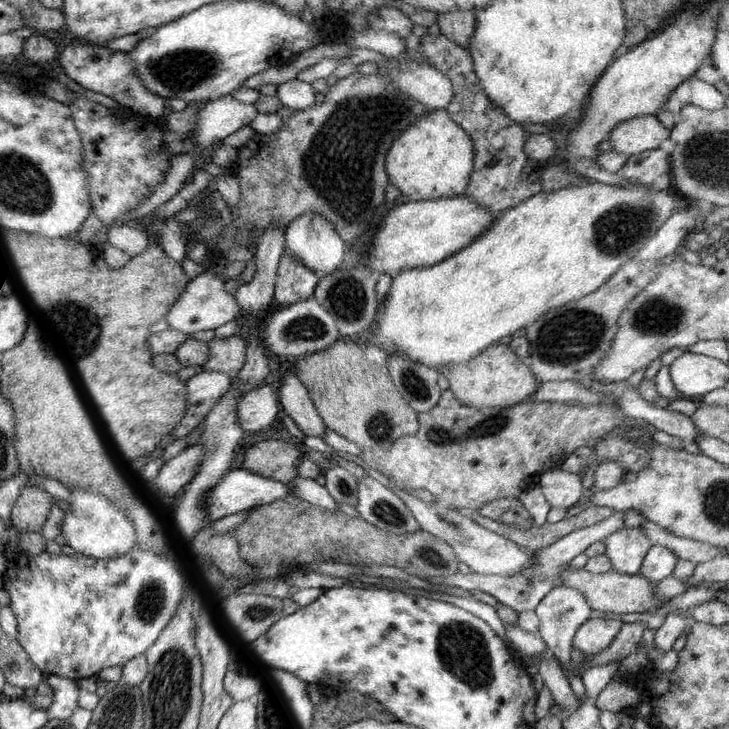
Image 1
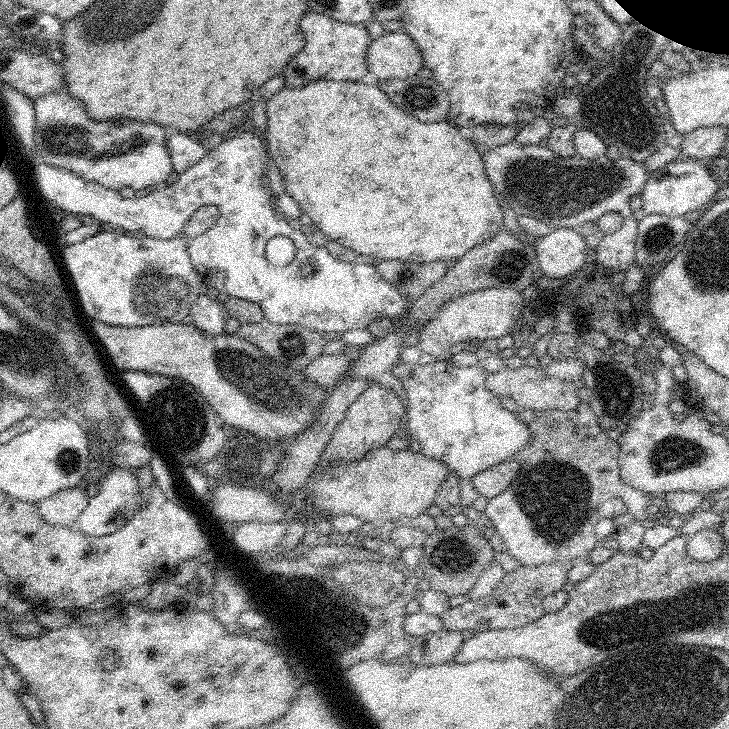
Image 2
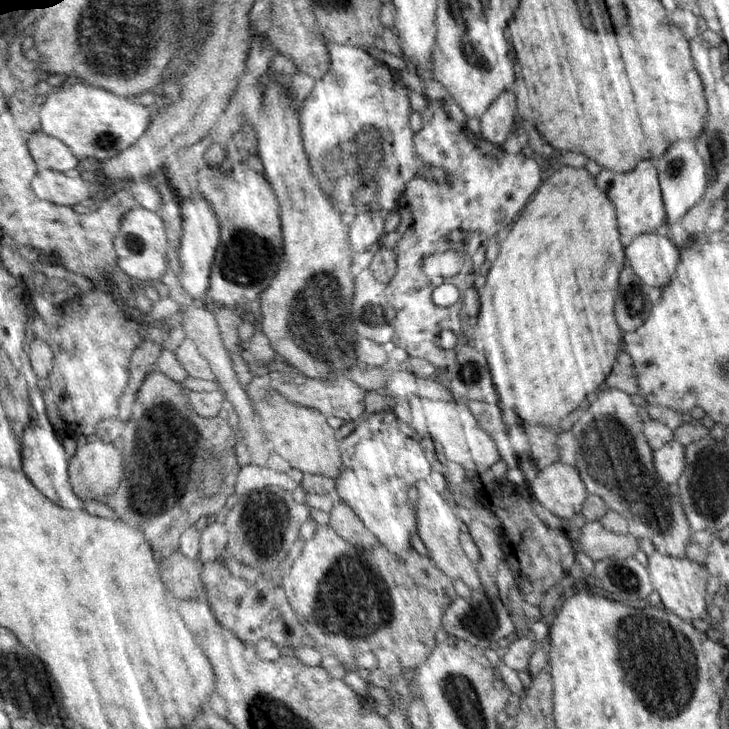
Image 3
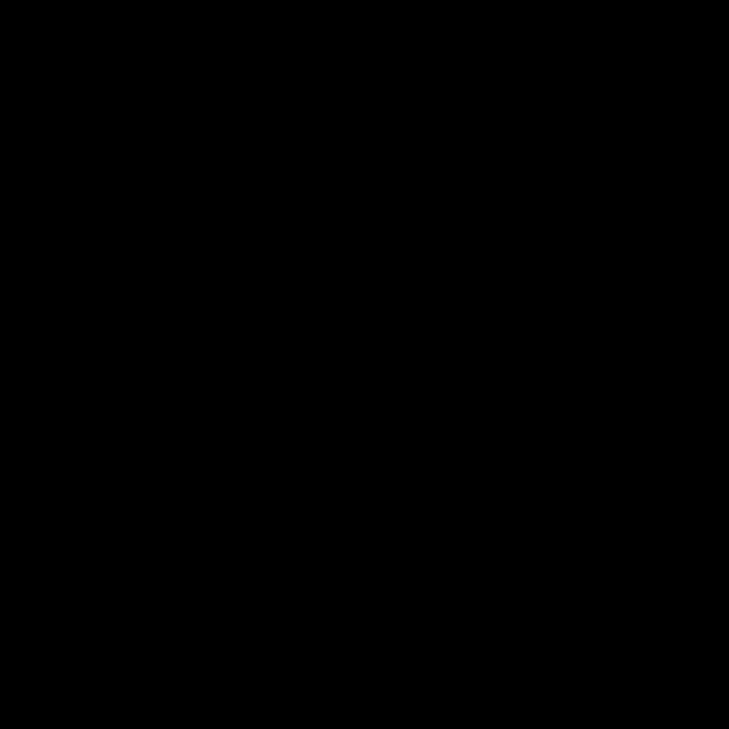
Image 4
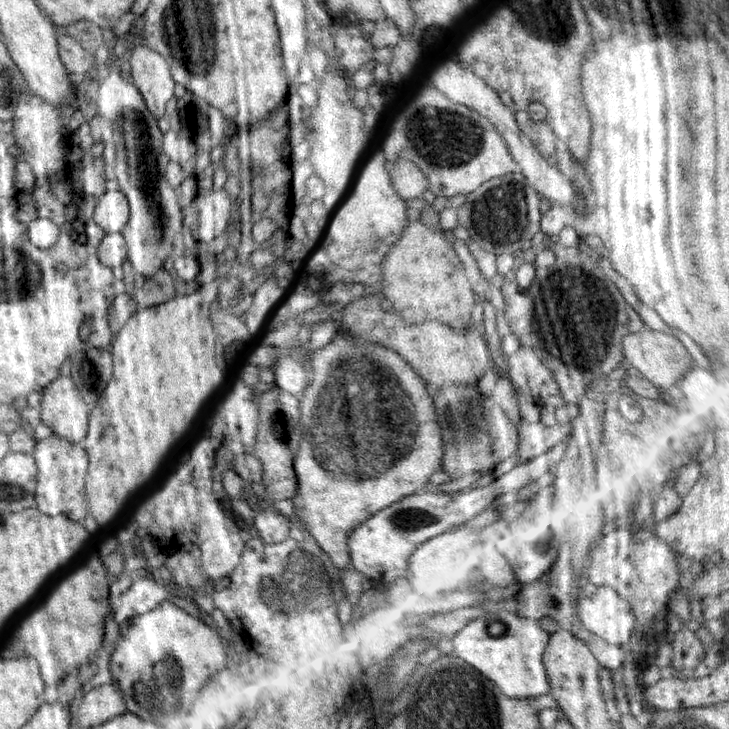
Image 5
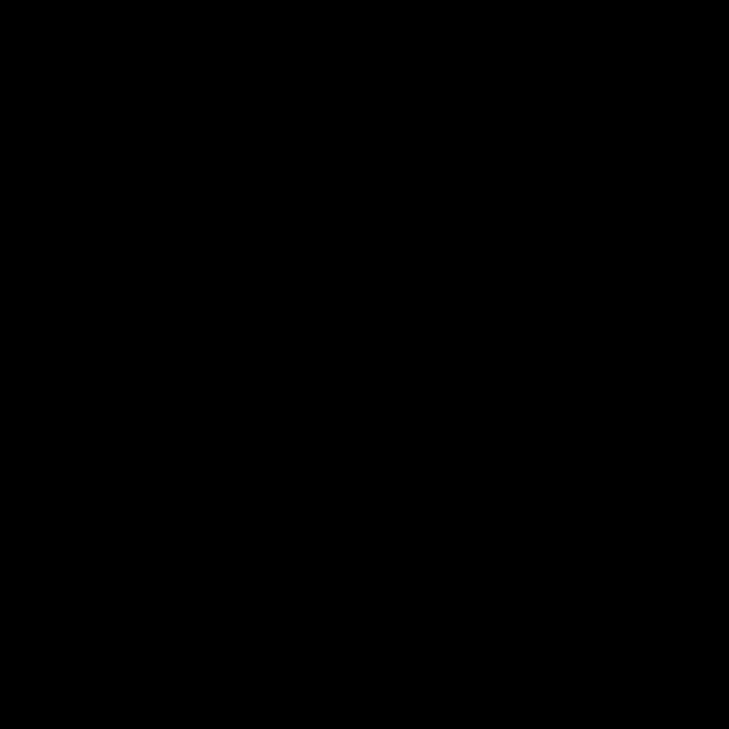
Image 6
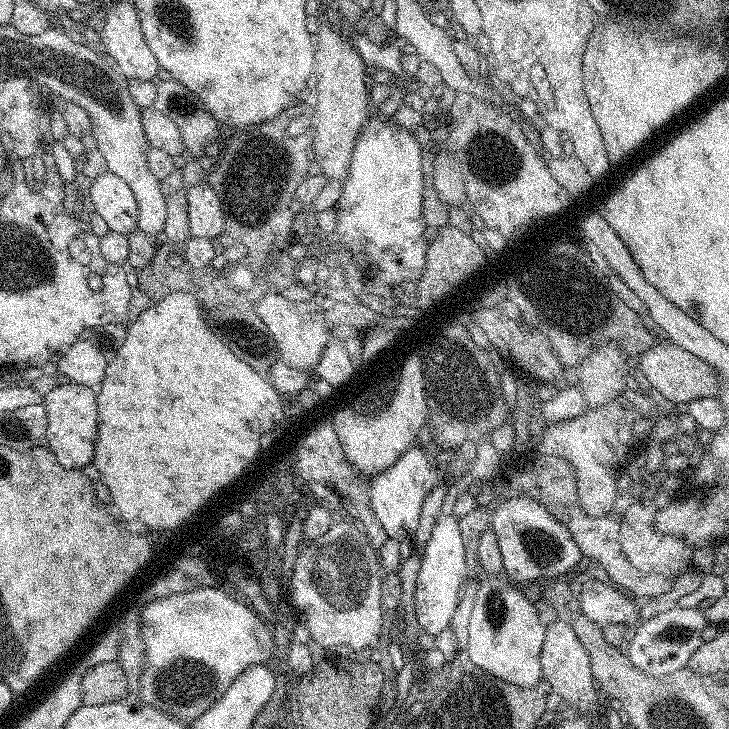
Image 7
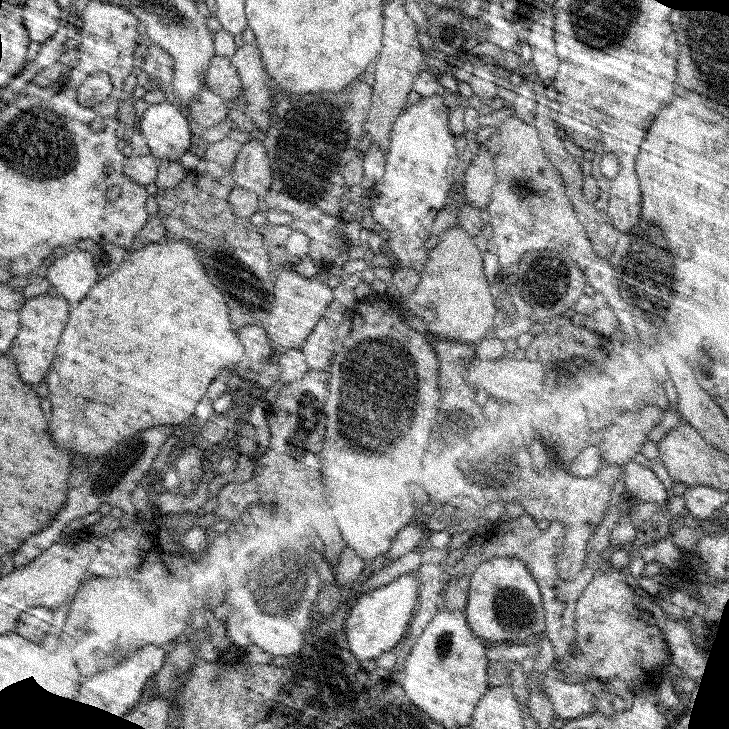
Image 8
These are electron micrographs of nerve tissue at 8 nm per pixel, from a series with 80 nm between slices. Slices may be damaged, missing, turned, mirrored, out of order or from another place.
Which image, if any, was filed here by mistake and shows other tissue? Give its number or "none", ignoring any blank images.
1

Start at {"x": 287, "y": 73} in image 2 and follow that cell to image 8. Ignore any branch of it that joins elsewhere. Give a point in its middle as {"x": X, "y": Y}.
{"x": 44, "y": 318}

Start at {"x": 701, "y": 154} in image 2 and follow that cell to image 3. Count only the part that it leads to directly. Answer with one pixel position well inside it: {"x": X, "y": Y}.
{"x": 721, "y": 561}

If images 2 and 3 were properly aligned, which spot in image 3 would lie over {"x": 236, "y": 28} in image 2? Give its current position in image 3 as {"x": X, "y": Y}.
{"x": 615, "y": 104}

